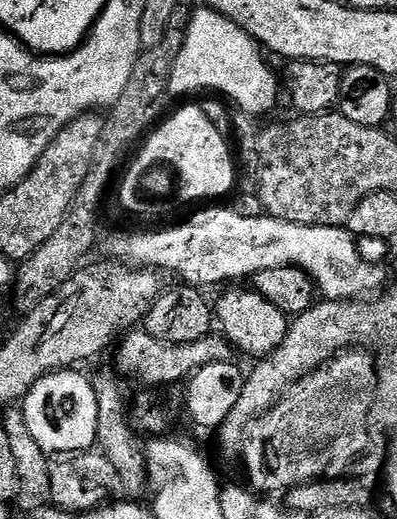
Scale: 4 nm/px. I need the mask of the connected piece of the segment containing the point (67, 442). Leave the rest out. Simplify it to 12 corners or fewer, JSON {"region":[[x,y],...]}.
{"region":[[76,368],[48,373],[23,399],[50,455],[97,445],[96,393]]}

